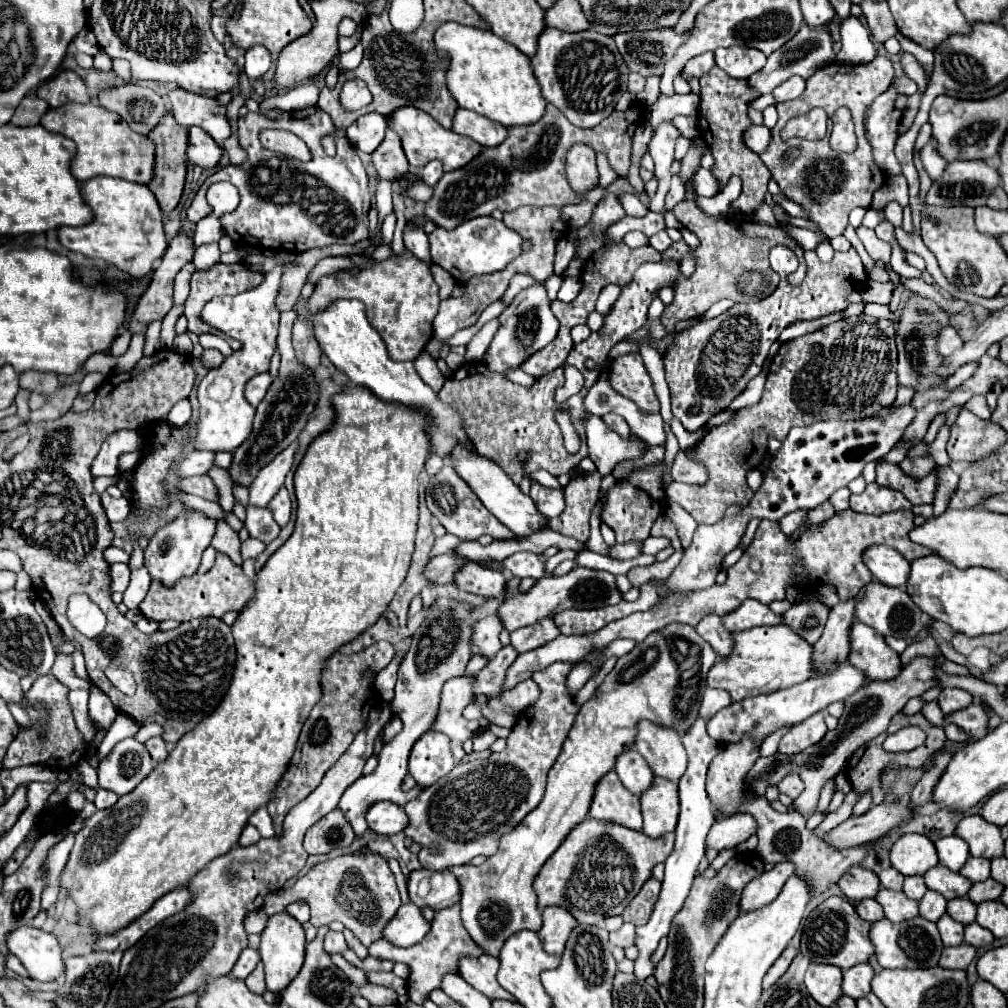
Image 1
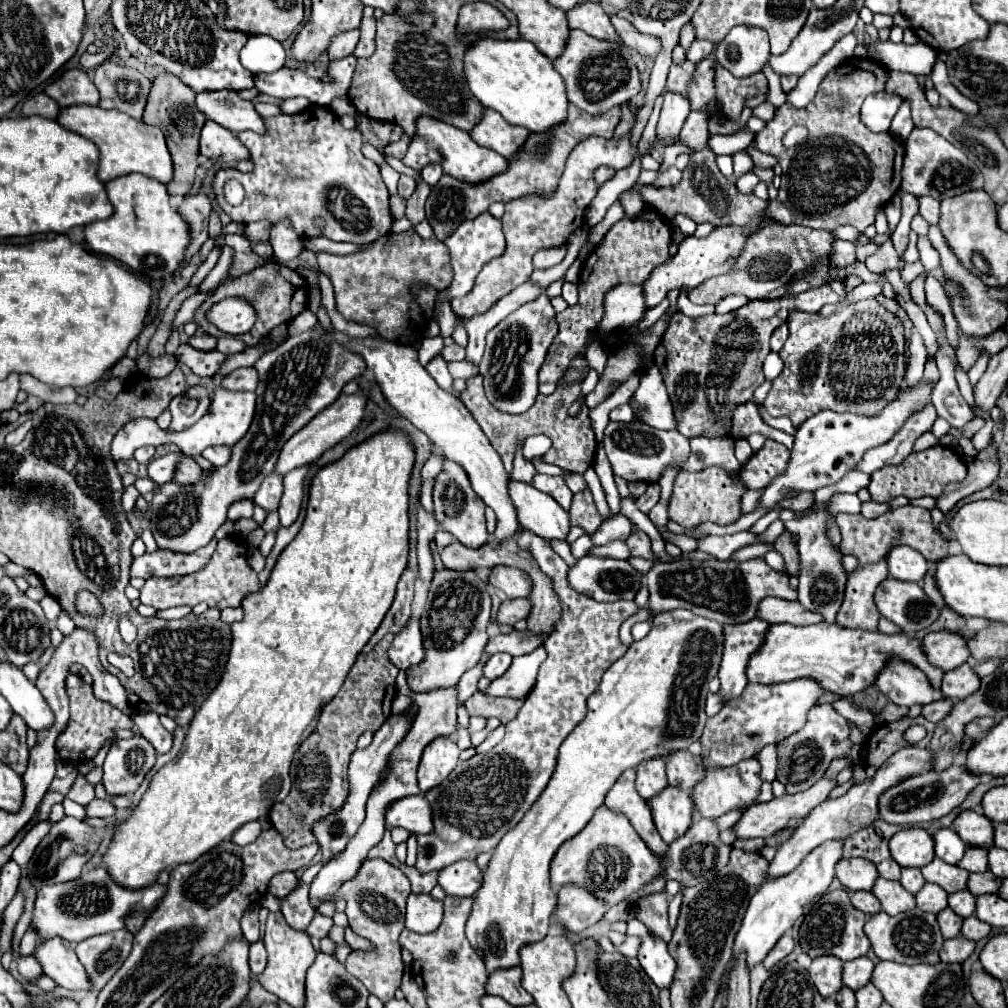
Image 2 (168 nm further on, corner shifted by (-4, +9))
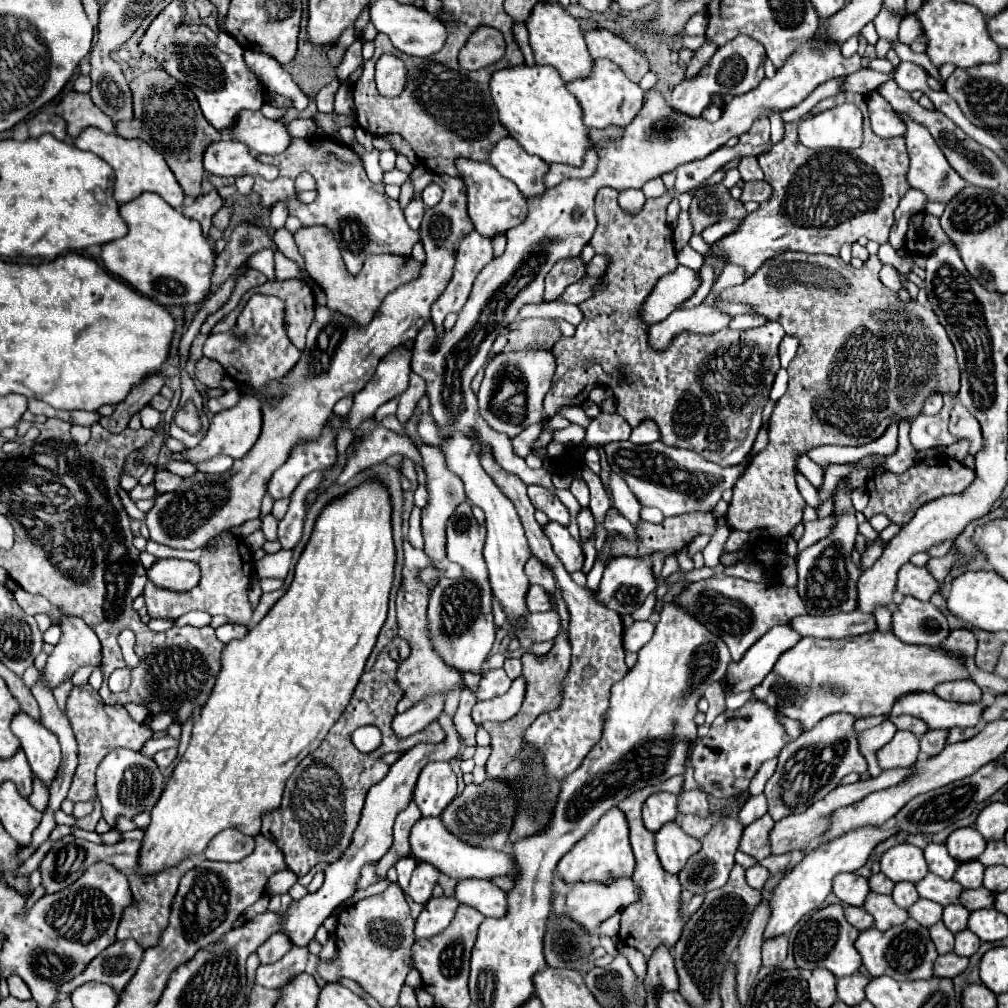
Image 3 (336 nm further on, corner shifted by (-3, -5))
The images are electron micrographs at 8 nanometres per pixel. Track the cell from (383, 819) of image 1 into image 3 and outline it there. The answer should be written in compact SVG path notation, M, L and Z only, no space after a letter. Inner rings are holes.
M435 816L419 818L415 822L415 826L411 828L409 844L411 844L411 854L413 856L437 866L443 874L447 874L447 876L451 876L455 880L469 878L469 876L487 880L487 878L493 878L493 876L511 876L513 874L513 856L511 854L473 848L473 846L457 840L451 832L447 832L441 818L435 818Z

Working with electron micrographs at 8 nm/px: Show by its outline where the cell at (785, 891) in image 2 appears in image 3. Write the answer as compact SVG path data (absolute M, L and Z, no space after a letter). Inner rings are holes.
M861 828L861 830L853 830L847 836L839 836L837 840L831 840L829 844L819 846L817 850L807 852L807 856L791 870L791 874L787 874L779 886L769 894L769 922L765 926L763 938L771 940L777 936L787 936L793 926L813 908L819 908L823 904L823 900L827 898L827 894L831 892L831 880L833 876L837 876L839 872L855 872L857 868L861 868L865 864L865 860L869 858L871 850L883 842L885 838L893 836L897 832L897 828L889 828L889 830L881 830L881 828Z

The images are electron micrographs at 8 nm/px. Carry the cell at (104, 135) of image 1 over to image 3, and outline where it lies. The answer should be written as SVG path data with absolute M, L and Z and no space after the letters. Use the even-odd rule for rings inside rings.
M85 128L85 132L81 132L81 136L73 138L73 144L81 150L87 150L87 152L93 152L97 154L99 158L103 158L115 172L115 188L113 188L113 198L123 204L123 202L129 202L133 198L137 198L141 192L155 192L159 194L165 202L169 202L173 208L181 206L183 204L183 190L181 186L177 184L173 172L169 170L165 158L153 150L147 142L143 140L127 140L119 134L107 134L107 132L101 132L99 128Z

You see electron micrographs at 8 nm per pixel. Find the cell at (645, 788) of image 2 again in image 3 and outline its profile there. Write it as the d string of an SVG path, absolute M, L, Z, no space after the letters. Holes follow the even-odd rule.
M655 792L643 804L643 824L647 830L657 832L665 822L677 818L677 796L669 792Z

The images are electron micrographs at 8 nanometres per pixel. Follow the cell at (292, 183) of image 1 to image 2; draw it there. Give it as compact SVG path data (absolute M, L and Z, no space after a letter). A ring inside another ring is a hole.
M310 106L300 114L294 116L274 116L264 120L268 126L268 134L252 134L250 130L240 132L238 138L242 144L252 152L252 162L254 170L250 174L242 174L238 170L220 170L214 180L214 192L216 192L216 202L220 208L234 220L234 222L256 222L262 218L268 218L272 222L278 220L292 220L294 230L302 238L314 238L316 234L324 234L326 238L334 242L350 242L350 244L370 244L380 236L386 236L392 230L394 218L390 214L390 194L388 188L384 186L378 166L362 156L360 146L362 146L362 134L358 130L346 130L338 116L324 108L324 106ZM236 178L244 186L244 200L238 206L226 204L224 198L224 184ZM322 216L326 220L326 228L318 230L314 226L314 218Z

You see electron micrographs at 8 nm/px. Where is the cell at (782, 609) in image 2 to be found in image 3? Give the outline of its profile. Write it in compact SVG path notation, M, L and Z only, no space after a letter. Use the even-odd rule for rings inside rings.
M857 610L847 614L835 614L835 616L797 616L789 622L789 628L793 628L801 636L815 636L815 638L847 638L865 634L877 628L875 620L871 616L865 616Z

